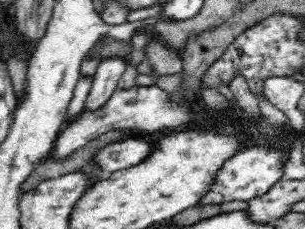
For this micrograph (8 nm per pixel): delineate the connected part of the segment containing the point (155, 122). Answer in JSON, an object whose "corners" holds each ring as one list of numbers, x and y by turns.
{"corners":[[136,84,129,89,117,89,100,107,93,110,83,110,76,118,65,125,54,142,47,158,53,161,66,161,72,153,84,147,89,141,100,137,113,129,136,128,144,131,155,131,162,127,191,125,196,121,194,113,188,106,170,104,166,91,154,85]]}

